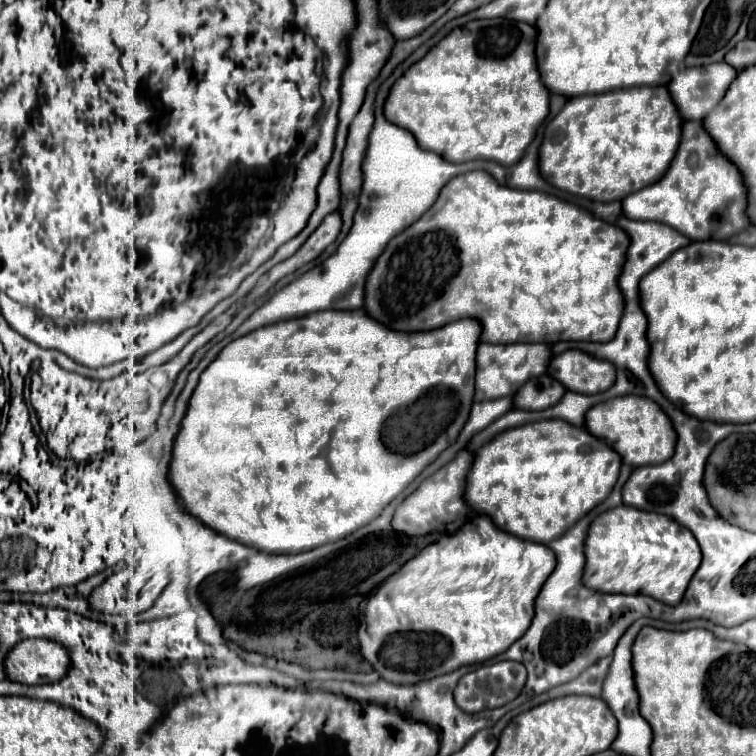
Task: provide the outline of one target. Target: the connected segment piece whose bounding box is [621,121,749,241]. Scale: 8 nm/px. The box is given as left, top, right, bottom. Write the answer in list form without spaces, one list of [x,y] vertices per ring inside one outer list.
[[[685,121],[681,145],[667,173],[657,183],[631,193],[621,201],[623,213],[629,219],[669,225],[693,241],[725,241],[749,227],[749,215],[745,215],[747,203],[749,193],[741,171],[717,149],[703,127],[703,121]]]

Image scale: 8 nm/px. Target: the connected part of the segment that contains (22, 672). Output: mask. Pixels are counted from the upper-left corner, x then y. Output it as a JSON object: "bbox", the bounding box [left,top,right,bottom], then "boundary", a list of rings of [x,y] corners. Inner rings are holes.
{"bbox":[5,639,69,683],"boundary":[[[25,639],[7,655],[5,671],[7,679],[17,683],[53,683],[69,671],[69,653],[55,641]]]}

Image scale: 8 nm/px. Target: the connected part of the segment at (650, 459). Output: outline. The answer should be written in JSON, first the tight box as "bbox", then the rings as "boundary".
{"bbox":[585,395,677,467],"boundary":[[[623,395],[591,407],[585,415],[585,427],[589,433],[607,441],[621,455],[623,463],[633,467],[667,461],[673,455],[673,445],[677,443],[677,433],[669,417],[655,401],[641,395]]]}

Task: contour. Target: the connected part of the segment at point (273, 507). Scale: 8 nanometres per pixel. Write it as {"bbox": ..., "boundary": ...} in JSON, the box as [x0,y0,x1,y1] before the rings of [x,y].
{"bbox":[169,309,481,553],"boundary":[[[365,309],[317,311],[305,317],[295,317],[255,329],[253,333],[231,341],[203,371],[199,385],[189,399],[189,409],[181,421],[181,431],[173,447],[169,481],[177,489],[185,509],[191,515],[201,519],[211,529],[217,529],[225,537],[235,539],[243,545],[251,545],[259,551],[299,553],[339,541],[377,519],[381,511],[395,497],[399,497],[427,465],[431,465],[441,455],[441,451],[455,443],[473,407],[475,357],[479,339],[481,323],[473,321],[471,317],[447,323],[441,329],[425,333],[397,333],[395,329],[385,329],[385,325],[373,321],[369,315],[365,315]]]}

